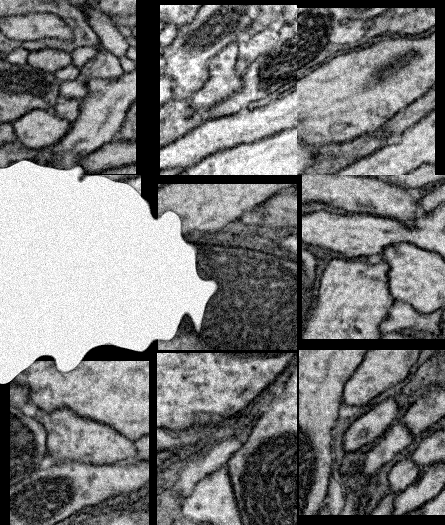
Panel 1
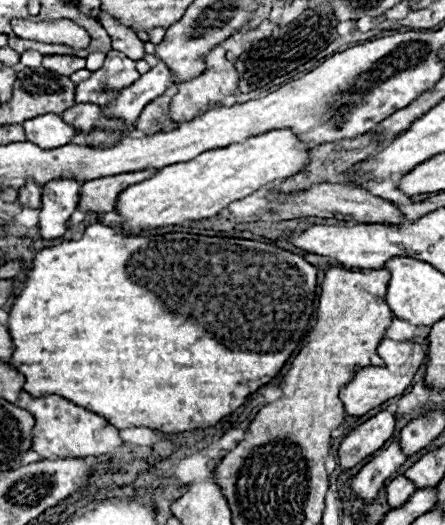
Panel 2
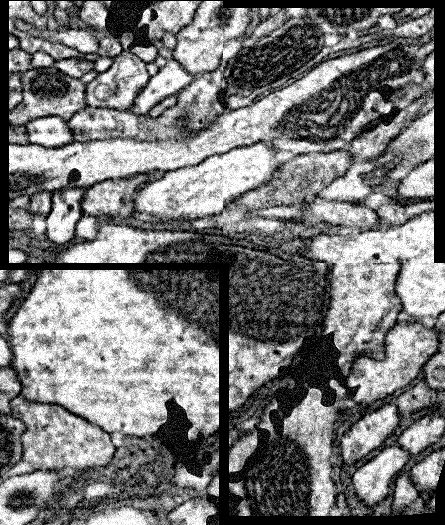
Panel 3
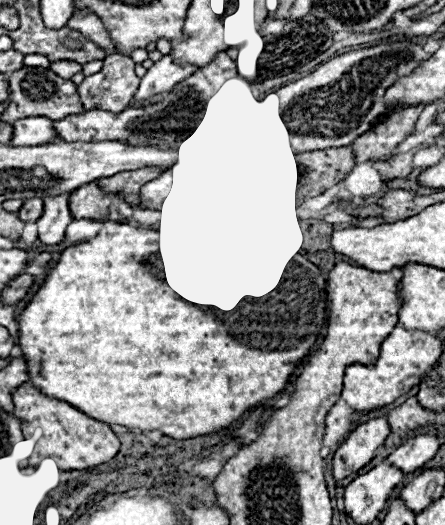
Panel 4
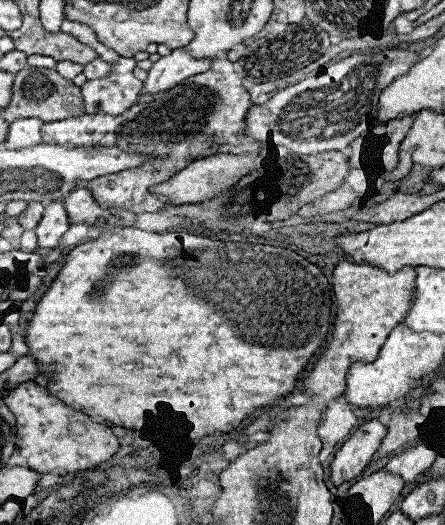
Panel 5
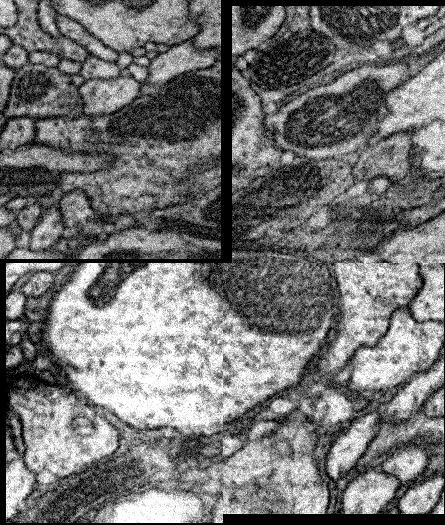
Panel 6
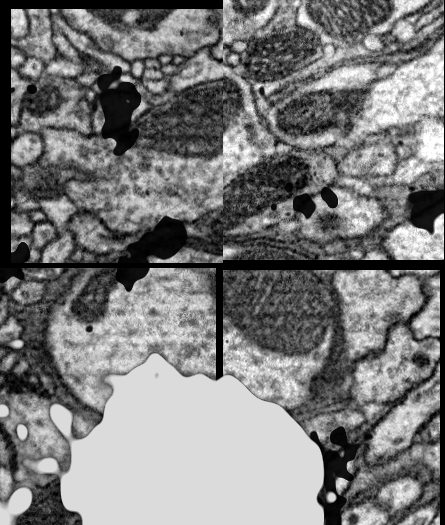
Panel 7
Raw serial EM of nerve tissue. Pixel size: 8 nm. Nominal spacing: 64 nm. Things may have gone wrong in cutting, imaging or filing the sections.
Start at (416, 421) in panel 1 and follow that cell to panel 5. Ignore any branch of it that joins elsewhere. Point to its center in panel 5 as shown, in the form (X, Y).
(412, 464)

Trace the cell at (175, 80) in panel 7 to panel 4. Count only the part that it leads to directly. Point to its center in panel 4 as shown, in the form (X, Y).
(165, 75)

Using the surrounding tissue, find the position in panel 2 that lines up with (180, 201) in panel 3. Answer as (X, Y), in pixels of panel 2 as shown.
(171, 201)

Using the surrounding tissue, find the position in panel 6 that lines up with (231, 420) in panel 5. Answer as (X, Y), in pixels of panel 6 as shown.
(230, 409)

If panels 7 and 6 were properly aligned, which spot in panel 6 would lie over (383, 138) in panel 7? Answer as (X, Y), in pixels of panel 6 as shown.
(393, 147)

